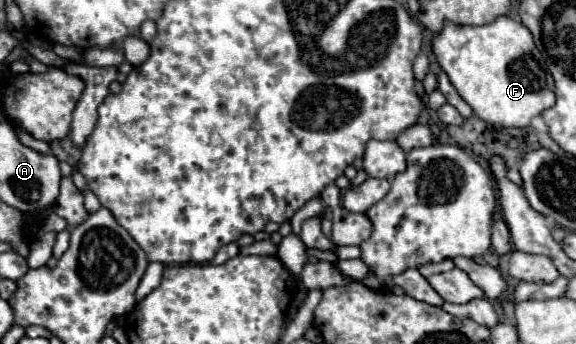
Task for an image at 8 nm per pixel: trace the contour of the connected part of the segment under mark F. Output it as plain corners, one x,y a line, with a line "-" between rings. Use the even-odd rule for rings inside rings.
499,16
485,26
445,22
443,30
433,38
433,54
459,96
481,120
493,126
523,128
533,116
541,114
543,108
555,104
553,76
547,72
547,64
531,32
509,16

